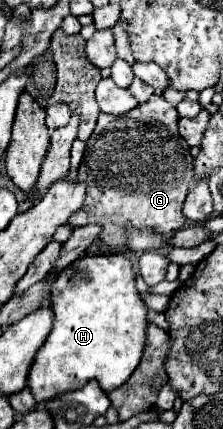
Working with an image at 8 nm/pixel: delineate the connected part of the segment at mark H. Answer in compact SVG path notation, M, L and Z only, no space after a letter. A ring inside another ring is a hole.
M122 254L78 258L54 280L50 302L54 326L34 356L26 382L36 402L78 390L88 380L98 380L106 392L122 386L142 358L148 324L130 260Z

